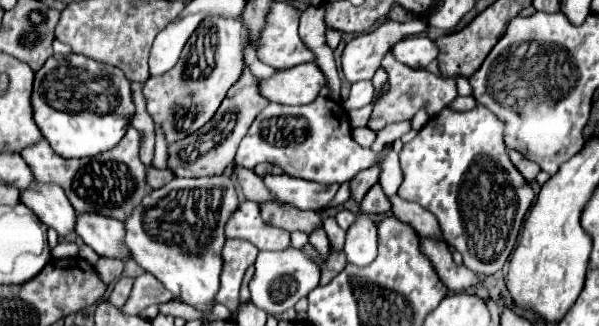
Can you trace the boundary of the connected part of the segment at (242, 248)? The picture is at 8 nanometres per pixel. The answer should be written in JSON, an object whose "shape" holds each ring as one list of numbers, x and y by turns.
{"shape":[[227,240,223,248,223,274,221,274,221,290,217,294,217,302,225,304,229,310,235,310,239,304,239,286,245,270,255,262,257,248,245,240]]}

